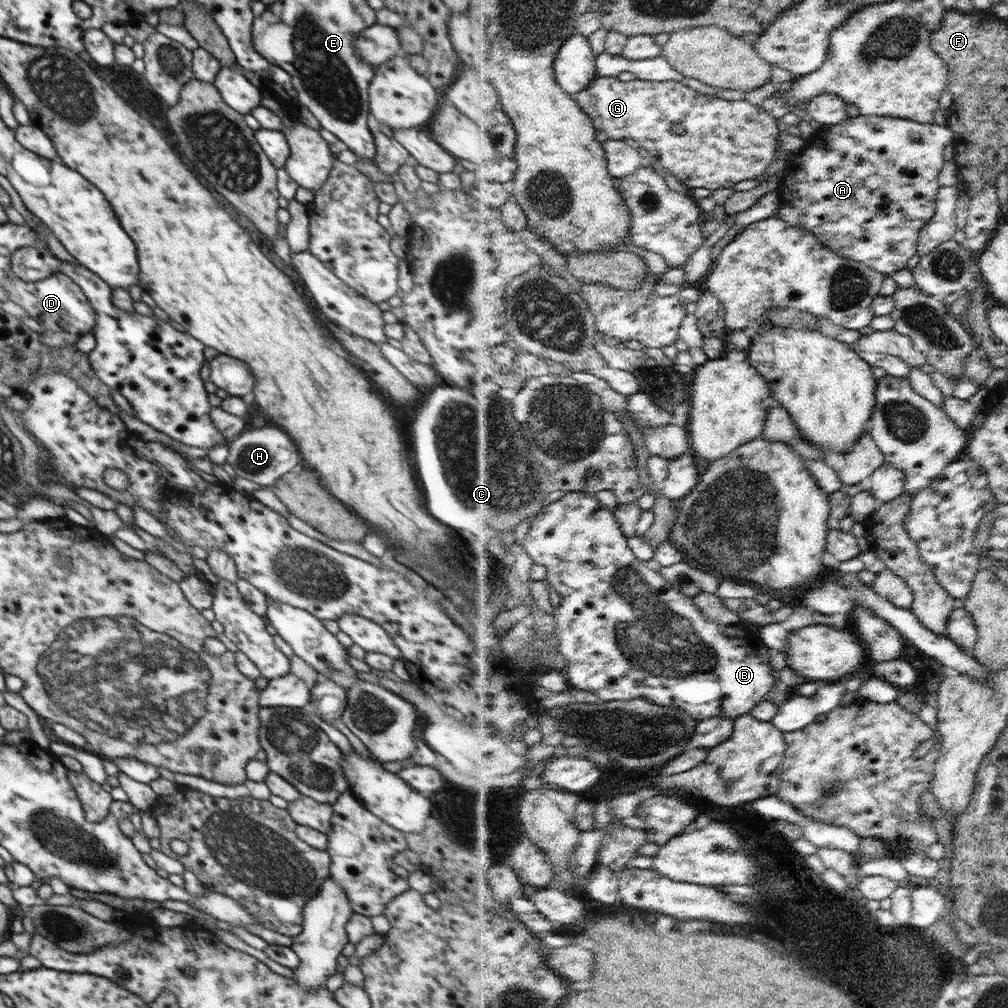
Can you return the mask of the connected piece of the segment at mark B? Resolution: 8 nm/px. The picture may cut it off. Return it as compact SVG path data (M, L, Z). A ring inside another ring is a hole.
M572 492L560 500L548 505L531 520L531 529L524 540L525 550L534 562L544 564L548 568L549 582L554 585L562 598L561 605L555 609L554 617L557 622L555 635L558 636L560 646L556 648L564 660L568 662L566 675L572 687L587 690L601 697L604 701L630 701L635 698L647 698L660 706L679 706L697 720L706 720L715 716L733 718L736 720L753 710L766 700L766 696L774 690L776 678L772 674L772 656L770 647L763 641L760 631L752 631L742 623L719 624L710 620L706 612L702 612L694 597L686 596L673 585L662 572L650 568L648 562L642 562L628 544L628 535L624 533L619 519L612 509L604 508L598 496L586 492Z

